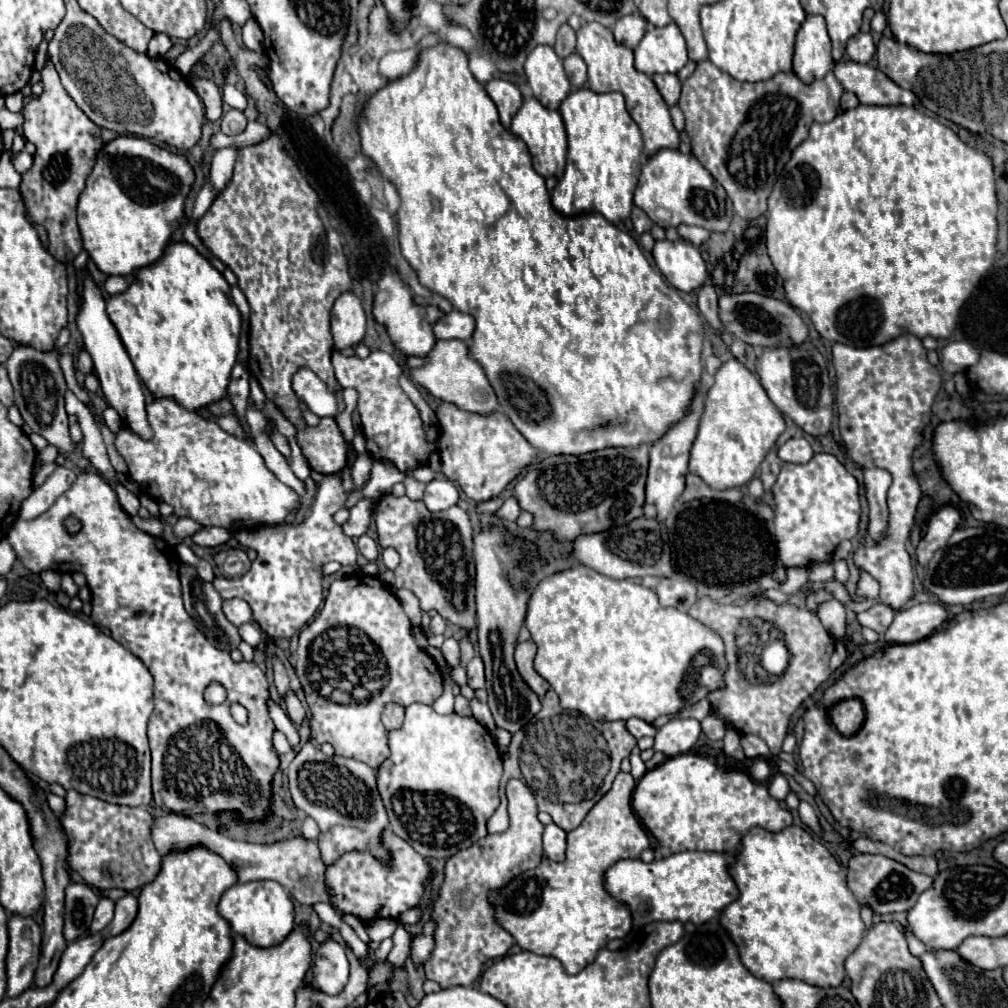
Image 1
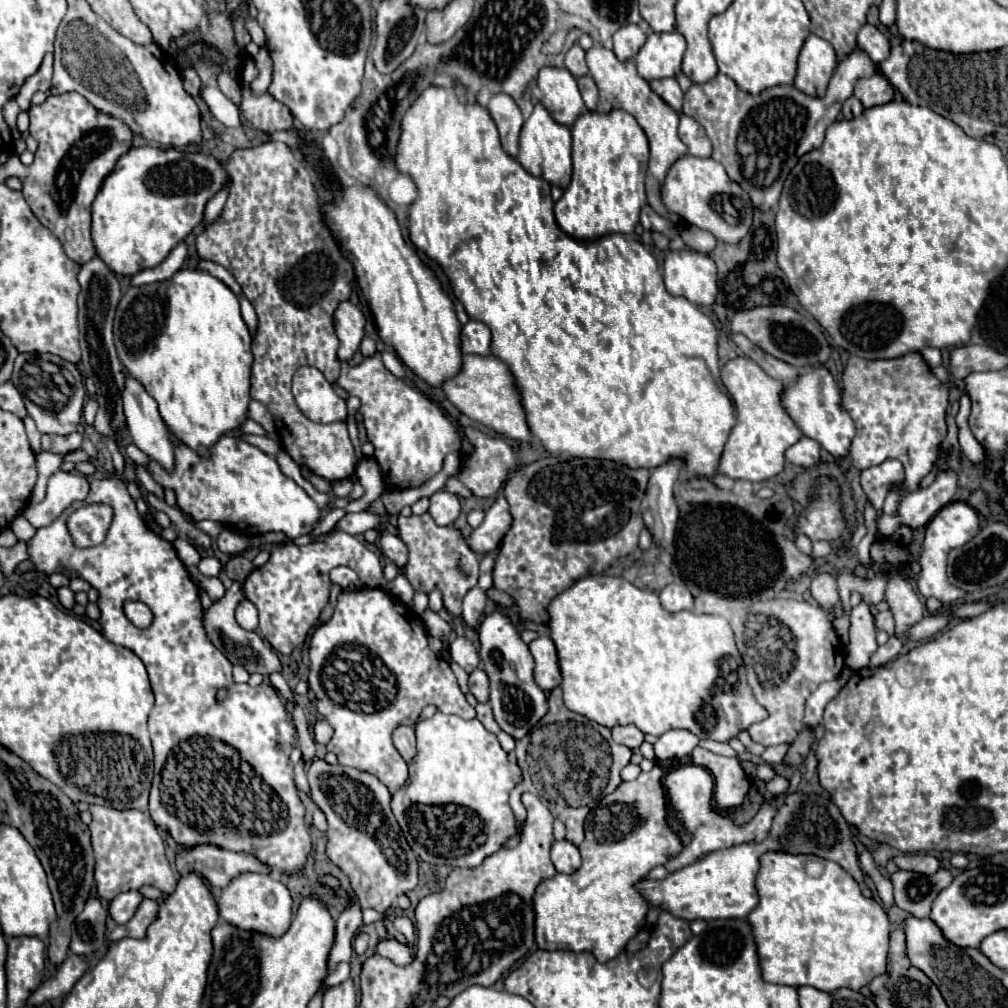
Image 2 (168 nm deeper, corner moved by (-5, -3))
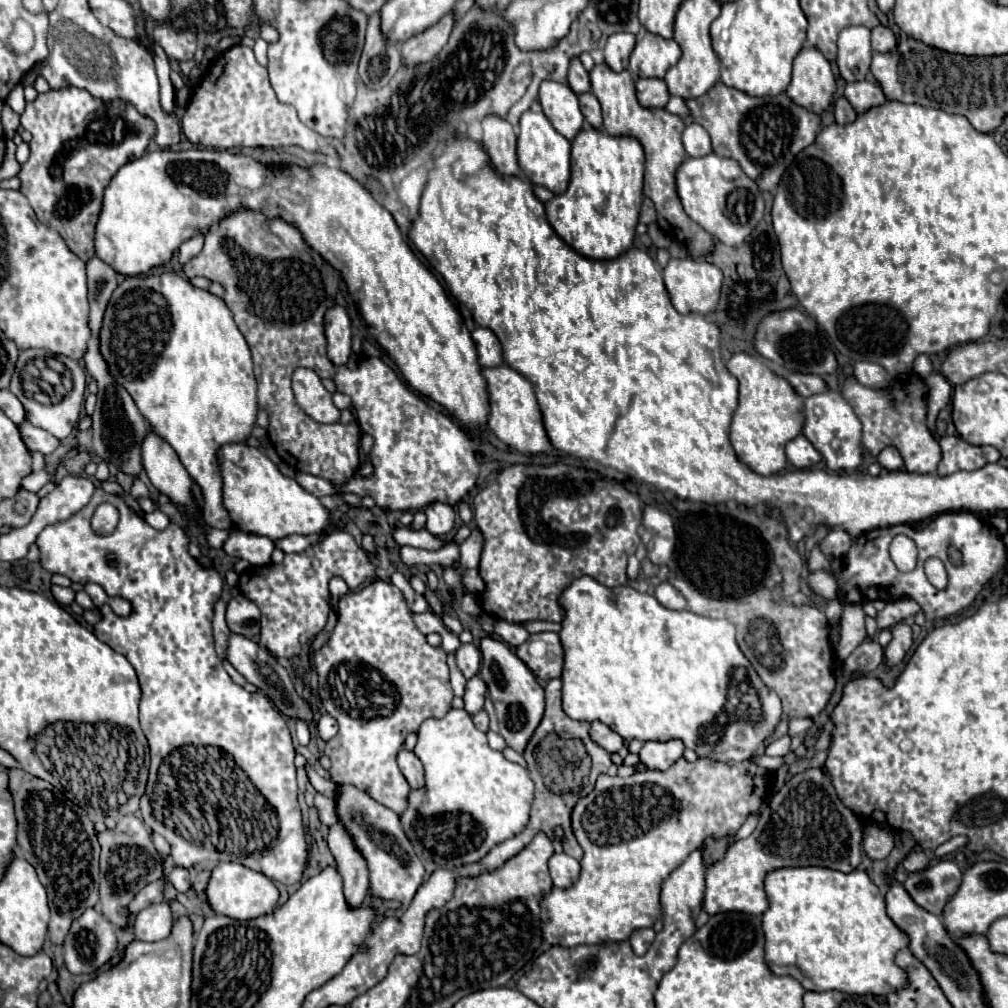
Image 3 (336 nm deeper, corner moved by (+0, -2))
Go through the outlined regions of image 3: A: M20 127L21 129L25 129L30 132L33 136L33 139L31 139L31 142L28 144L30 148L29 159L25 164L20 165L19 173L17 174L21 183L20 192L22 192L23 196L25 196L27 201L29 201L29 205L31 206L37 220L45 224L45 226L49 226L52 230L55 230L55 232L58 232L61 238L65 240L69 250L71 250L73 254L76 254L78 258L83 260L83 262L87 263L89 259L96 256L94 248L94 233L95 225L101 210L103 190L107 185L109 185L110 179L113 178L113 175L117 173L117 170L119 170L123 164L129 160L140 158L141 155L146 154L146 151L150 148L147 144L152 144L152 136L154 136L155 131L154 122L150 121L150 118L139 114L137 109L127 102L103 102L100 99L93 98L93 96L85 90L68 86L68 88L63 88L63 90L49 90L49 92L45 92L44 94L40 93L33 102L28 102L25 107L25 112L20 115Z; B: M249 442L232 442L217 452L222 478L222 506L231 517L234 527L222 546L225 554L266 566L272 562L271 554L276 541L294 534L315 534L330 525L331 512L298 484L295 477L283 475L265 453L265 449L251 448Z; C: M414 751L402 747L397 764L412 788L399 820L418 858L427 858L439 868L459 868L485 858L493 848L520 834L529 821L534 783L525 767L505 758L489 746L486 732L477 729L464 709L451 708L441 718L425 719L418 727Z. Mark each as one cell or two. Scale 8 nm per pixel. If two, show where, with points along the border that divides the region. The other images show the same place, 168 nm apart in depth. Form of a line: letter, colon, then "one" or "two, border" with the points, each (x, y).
A: one
B: two, border (234, 527), (246, 533), (266, 535), (275, 541)
C: two, border (414, 751), (413, 753), (420, 761), (423, 769), (423, 782), (420, 786), (412, 789)

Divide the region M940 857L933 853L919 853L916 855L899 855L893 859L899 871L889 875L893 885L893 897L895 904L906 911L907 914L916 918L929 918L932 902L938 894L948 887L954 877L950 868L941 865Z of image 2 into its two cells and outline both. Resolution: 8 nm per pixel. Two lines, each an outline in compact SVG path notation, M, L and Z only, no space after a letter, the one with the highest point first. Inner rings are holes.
M919 852L916 855L901 854L893 859L900 870L913 871L922 875L934 875L938 869L943 867L939 861L940 857L936 853L928 855L928 853Z
M942 867L934 875L899 870L889 875L895 904L916 918L929 918L932 902L948 887L954 877L950 868Z

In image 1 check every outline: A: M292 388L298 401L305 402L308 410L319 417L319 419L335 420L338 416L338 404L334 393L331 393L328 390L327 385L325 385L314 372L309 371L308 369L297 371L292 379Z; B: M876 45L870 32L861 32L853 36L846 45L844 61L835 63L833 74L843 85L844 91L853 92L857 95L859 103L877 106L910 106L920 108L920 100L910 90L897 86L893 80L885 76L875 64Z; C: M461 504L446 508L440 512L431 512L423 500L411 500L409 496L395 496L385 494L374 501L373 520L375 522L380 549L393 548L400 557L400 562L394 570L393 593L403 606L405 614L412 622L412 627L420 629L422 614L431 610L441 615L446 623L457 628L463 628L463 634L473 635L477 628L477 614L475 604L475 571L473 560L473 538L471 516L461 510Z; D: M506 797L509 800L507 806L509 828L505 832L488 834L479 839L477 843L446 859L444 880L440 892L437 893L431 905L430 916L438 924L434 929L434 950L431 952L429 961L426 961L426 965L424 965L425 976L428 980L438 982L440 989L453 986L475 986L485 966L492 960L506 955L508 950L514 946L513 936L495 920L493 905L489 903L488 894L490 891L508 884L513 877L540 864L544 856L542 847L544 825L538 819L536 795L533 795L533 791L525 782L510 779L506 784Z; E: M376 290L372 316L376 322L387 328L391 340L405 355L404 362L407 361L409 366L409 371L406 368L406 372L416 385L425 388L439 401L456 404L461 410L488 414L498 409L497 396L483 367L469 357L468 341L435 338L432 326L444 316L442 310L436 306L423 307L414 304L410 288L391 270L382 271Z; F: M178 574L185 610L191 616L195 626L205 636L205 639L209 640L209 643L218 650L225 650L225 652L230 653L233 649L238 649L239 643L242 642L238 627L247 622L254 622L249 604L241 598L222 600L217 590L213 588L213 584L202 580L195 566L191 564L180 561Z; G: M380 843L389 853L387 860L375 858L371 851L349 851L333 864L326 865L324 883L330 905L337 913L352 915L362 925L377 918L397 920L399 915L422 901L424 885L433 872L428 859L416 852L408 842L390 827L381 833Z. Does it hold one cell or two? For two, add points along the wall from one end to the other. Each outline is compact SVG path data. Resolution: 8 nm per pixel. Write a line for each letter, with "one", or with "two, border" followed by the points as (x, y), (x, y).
A: one
B: two, border (845, 58), (859, 61), (872, 64)
C: two, border (394, 590), (396, 588), (408, 589), (417, 598), (419, 607), (424, 612)
D: one
E: two, border (436, 339), (425, 355), (405, 356)
F: two, border (224, 600), (221, 603), (222, 613), (237, 627)
G: one

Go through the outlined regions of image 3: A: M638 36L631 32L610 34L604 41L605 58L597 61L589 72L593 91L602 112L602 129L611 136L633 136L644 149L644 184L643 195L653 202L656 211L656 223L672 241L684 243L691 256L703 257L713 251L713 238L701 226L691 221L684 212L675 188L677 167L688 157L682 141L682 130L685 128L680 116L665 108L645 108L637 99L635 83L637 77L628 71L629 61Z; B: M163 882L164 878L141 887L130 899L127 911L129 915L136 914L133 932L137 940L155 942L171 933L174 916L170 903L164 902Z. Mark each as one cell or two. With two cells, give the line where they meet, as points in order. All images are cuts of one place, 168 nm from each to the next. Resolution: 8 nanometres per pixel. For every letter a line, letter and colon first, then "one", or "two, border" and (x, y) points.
A: two, border (602, 61), (614, 70), (627, 69)
B: two, border (163, 902), (149, 904), (136, 914)

